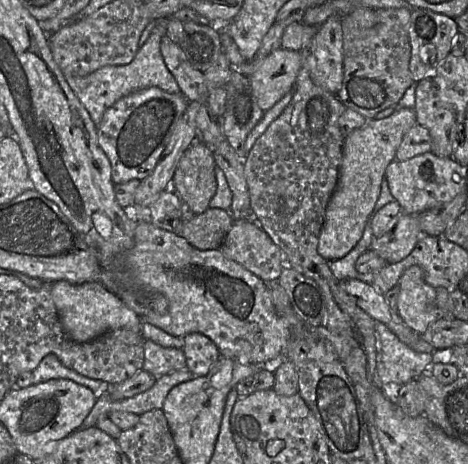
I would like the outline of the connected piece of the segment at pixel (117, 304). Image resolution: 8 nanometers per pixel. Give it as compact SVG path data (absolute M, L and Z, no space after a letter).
M65 280L54 282L51 289L62 328L71 340L89 342L96 337L116 329L128 329L141 333L142 320L130 310L113 291L98 282L72 284Z

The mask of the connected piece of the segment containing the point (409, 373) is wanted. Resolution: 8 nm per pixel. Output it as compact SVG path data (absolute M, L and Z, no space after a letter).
M375 321L375 330L378 344L377 372L381 385L401 387L428 372L435 365L433 353L412 350L384 323Z

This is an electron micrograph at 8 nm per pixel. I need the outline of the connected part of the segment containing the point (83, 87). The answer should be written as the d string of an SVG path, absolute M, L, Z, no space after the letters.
M160 19L159 25L150 34L147 41L138 49L134 59L126 65L104 66L86 76L64 76L65 80L89 112L97 126L102 117L116 101L133 92L158 87L168 93L180 94L180 88L172 73L168 70L160 51L161 37L166 35L165 19Z

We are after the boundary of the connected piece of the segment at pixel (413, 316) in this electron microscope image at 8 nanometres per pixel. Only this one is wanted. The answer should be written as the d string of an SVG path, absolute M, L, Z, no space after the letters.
M413 265L406 269L399 280L398 314L418 334L440 316L436 305L436 288L424 280L424 271Z

